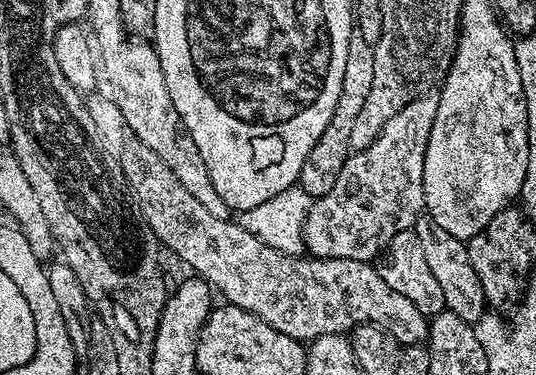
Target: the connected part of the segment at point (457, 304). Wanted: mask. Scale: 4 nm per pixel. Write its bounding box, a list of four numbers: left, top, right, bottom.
[412,214,488,324]

